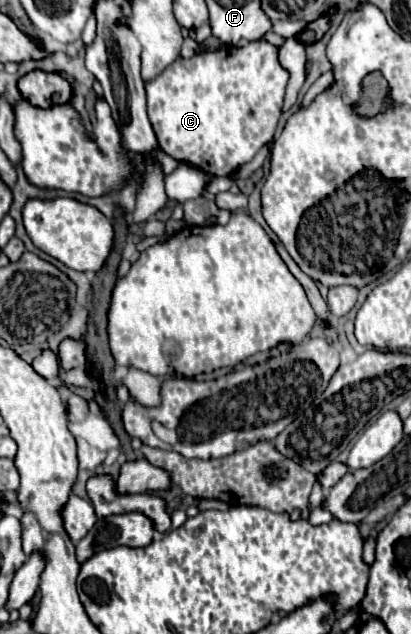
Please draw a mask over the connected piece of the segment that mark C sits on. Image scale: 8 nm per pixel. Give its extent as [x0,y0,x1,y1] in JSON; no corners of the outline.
[146,41,288,175]

